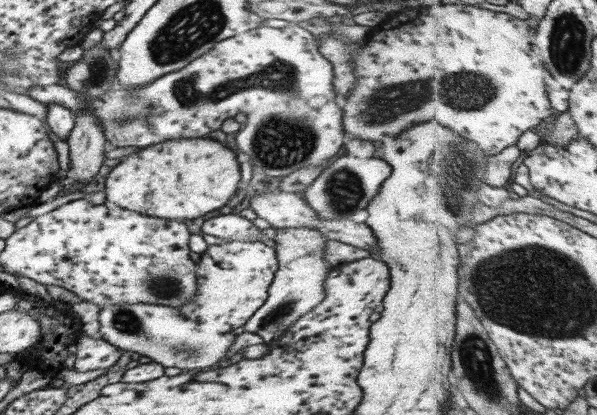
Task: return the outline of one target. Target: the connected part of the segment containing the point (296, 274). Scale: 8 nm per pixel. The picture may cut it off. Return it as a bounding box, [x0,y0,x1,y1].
[243,227,329,344]

